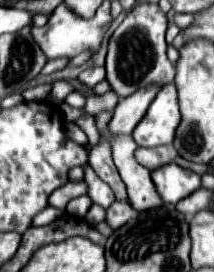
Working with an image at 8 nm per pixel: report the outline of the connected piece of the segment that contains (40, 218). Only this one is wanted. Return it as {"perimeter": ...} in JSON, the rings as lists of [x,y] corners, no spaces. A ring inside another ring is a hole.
{"perimeter":[[[47,206],[43,212],[39,212],[33,220],[33,226],[47,226],[51,224],[53,220],[61,218],[65,214],[65,210],[59,210],[59,208],[53,208],[53,206]]]}

